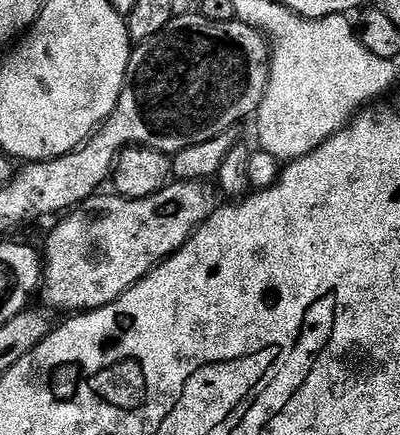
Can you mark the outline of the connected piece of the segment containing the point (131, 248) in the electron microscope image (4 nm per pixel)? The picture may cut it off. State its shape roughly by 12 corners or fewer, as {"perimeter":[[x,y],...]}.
{"perimeter":[[197,181],[97,197],[43,250],[44,306],[114,303],[215,203]]}

